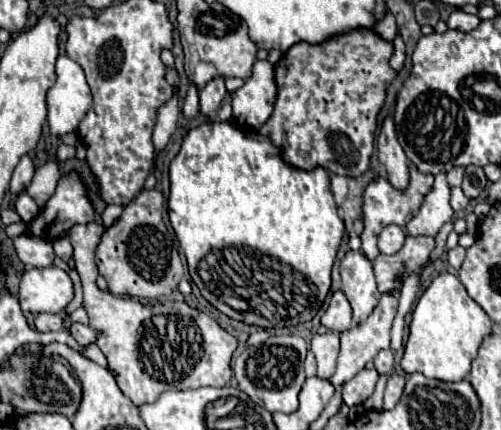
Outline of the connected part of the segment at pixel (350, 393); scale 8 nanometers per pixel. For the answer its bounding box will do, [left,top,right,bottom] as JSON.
[343,368,377,406]

